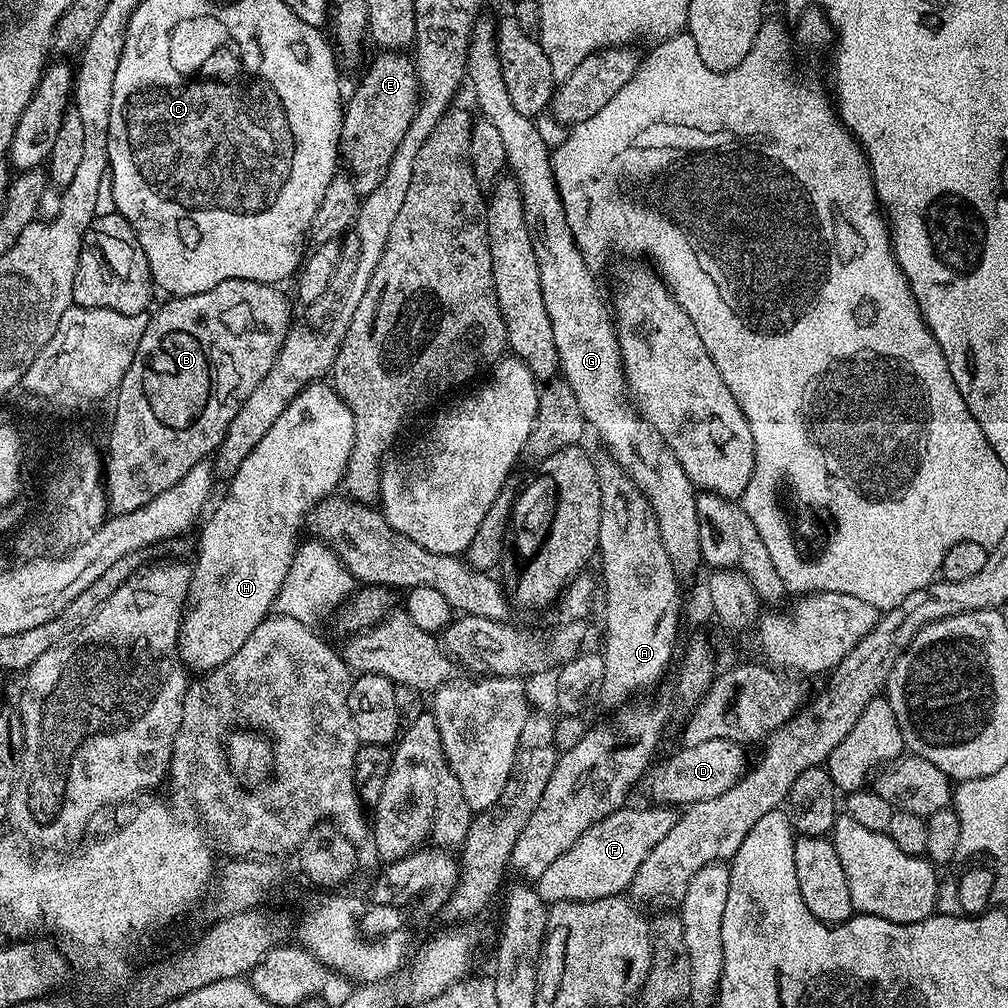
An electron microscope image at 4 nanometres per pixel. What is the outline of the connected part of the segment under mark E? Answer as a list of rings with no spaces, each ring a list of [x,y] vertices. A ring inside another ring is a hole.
[[[384,50],[380,57],[364,72],[364,77],[356,84],[352,97],[347,97],[344,108],[344,120],[340,123],[340,155],[343,163],[348,163],[347,175],[352,177],[356,191],[361,197],[368,196],[378,182],[382,182],[382,174],[390,166],[390,158],[394,158],[394,150],[402,143],[406,130],[410,130],[410,122],[416,113],[416,103],[420,100],[420,81],[416,79],[416,65],[396,50]]]

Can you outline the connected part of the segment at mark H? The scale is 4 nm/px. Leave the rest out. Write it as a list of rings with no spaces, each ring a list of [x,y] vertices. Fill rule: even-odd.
[[[317,382],[303,388],[296,395],[294,402],[290,402],[290,406],[286,406],[286,410],[282,410],[278,422],[274,422],[274,426],[270,426],[270,430],[266,430],[262,442],[258,442],[258,446],[254,446],[254,450],[250,450],[250,454],[246,454],[246,462],[242,462],[242,466],[238,466],[238,470],[227,481],[228,493],[221,498],[220,505],[216,509],[214,509],[215,507],[211,509],[212,517],[208,521],[206,521],[207,519],[203,521],[205,524],[204,529],[200,532],[200,545],[196,548],[196,564],[191,565],[192,577],[188,587],[188,597],[184,603],[184,616],[180,619],[180,661],[185,668],[196,674],[213,672],[218,666],[222,666],[222,662],[226,662],[226,658],[234,658],[234,654],[238,654],[242,642],[246,642],[246,638],[250,638],[250,634],[254,634],[257,626],[273,611],[276,596],[282,590],[282,582],[286,582],[286,574],[290,570],[292,560],[296,557],[296,549],[301,543],[300,527],[303,524],[305,527],[306,514],[311,513],[321,500],[328,499],[341,487],[344,471],[350,462],[350,454],[354,450],[355,437],[354,414],[350,414],[350,406],[346,406],[346,402],[337,394],[331,383]]]

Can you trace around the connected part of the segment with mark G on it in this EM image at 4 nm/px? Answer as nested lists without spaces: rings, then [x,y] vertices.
[[[495,19],[477,20],[468,47],[466,80],[469,85],[472,83],[472,92],[480,107],[479,115],[490,118],[490,123],[498,129],[510,175],[520,187],[526,226],[532,230],[532,245],[538,258],[542,302],[546,302],[546,314],[550,314],[550,322],[554,326],[554,346],[558,346],[562,379],[568,383],[570,390],[574,390],[578,410],[582,410],[591,431],[593,428],[600,435],[601,442],[608,444],[607,455],[622,466],[625,474],[650,502],[656,515],[660,541],[677,577],[692,576],[702,568],[696,513],[698,489],[682,470],[678,458],[674,458],[668,443],[636,411],[629,397],[614,316],[609,305],[608,308],[604,305],[592,278],[593,271],[582,258],[566,222],[566,210],[552,173],[550,145],[542,138],[541,125],[533,117],[518,114],[514,102],[510,102],[506,82],[502,82],[502,68],[496,49],[496,25]]]

